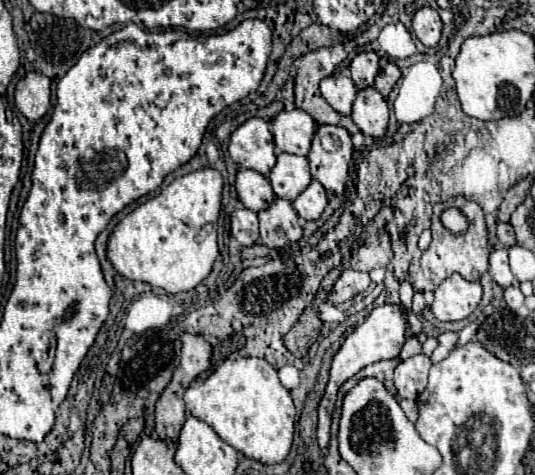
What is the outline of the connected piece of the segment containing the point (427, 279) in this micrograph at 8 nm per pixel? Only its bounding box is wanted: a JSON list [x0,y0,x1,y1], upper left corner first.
[407,201,491,291]

